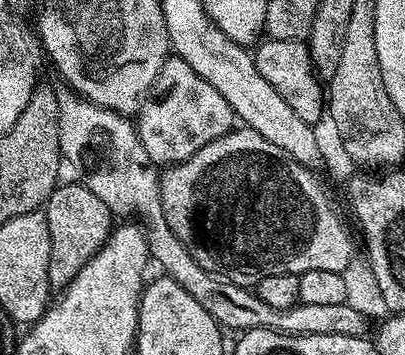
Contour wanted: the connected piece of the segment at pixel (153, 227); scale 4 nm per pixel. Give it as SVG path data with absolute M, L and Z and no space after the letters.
M71 90L57 92L59 102L59 116L57 126L59 128L59 144L62 157L77 166L82 174L80 181L85 188L91 190L99 198L110 213L117 218L138 218L145 229L145 237L149 243L149 254L154 265L161 267L160 271L170 276L222 329L237 328L238 333L249 332L253 328L272 328L279 332L285 332L289 336L306 336L307 334L343 334L344 336L365 336L368 333L369 320L353 305L353 302L338 302L328 305L312 305L300 303L280 312L275 306L267 306L256 294L244 284L232 284L230 280L223 280L213 276L203 266L199 266L184 244L180 243L169 226L165 215L161 212L161 185L159 183L159 172L153 163L153 159L143 150L143 142L137 137L137 130L132 119L122 116L120 112L111 111L109 108L99 107L80 97Z

